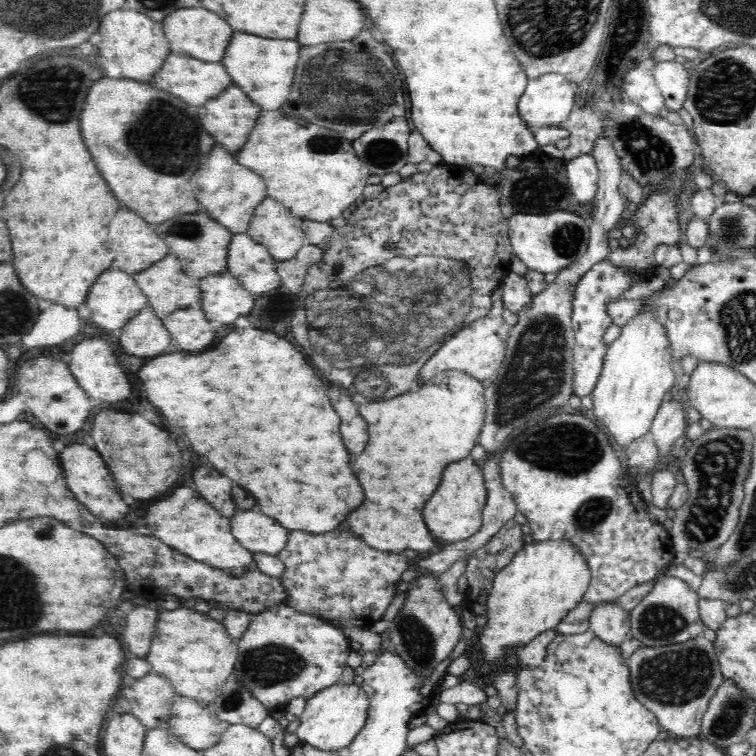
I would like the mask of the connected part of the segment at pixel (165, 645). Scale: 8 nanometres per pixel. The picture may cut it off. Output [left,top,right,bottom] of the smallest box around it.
[146,607,238,704]

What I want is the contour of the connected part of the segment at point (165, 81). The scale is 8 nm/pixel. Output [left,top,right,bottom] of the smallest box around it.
[150,52,234,106]

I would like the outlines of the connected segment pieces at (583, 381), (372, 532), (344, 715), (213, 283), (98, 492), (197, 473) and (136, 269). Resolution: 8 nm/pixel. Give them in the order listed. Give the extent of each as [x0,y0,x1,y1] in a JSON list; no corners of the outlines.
[[571,260,658,399],[348,371,486,554],[295,681,369,752],[199,274,254,324],[60,444,130,520],[194,466,238,519],[108,207,171,276]]

